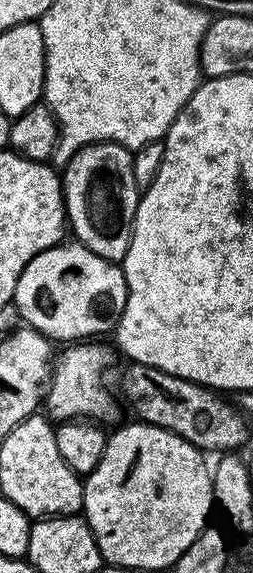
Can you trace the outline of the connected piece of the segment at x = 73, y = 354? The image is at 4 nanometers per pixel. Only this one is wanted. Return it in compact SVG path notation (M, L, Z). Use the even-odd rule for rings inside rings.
M75 342L64 348L67 349L56 358L55 369L49 375L49 387L45 393L46 415L55 422L81 419L104 422L113 419L119 408L103 381L103 375L111 364L112 349L102 348L99 342Z

